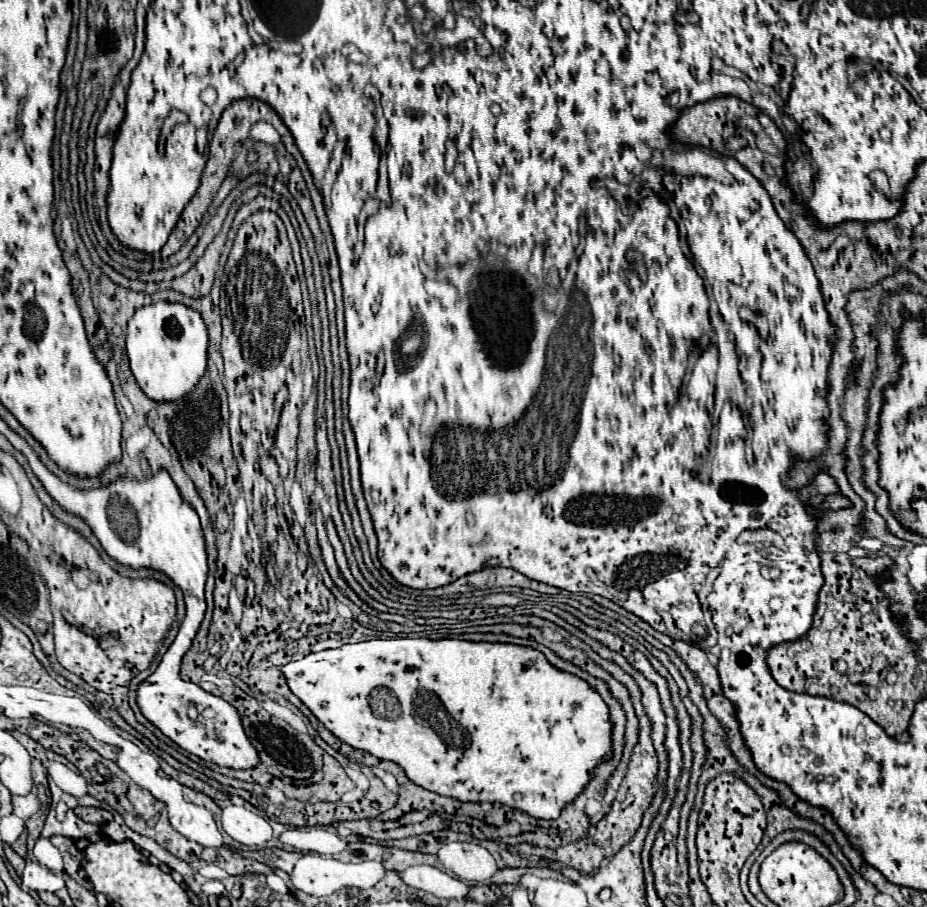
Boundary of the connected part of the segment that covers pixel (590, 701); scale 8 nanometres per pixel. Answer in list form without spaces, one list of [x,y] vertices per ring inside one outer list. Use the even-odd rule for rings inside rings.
[[[392,638],[392,640],[368,640],[358,644],[344,644],[336,650],[322,650],[308,654],[298,662],[282,666],[282,674],[290,690],[308,706],[308,710],[342,742],[352,748],[364,750],[380,760],[396,762],[406,776],[440,796],[456,798],[460,802],[500,802],[510,808],[518,808],[534,818],[558,818],[562,806],[572,802],[582,786],[590,780],[590,770],[598,762],[610,756],[612,724],[608,722],[608,706],[602,698],[588,688],[588,684],[572,674],[560,672],[548,664],[542,652],[514,646],[514,644],[490,644],[490,642],[466,642],[466,640],[428,640],[428,638]]]

